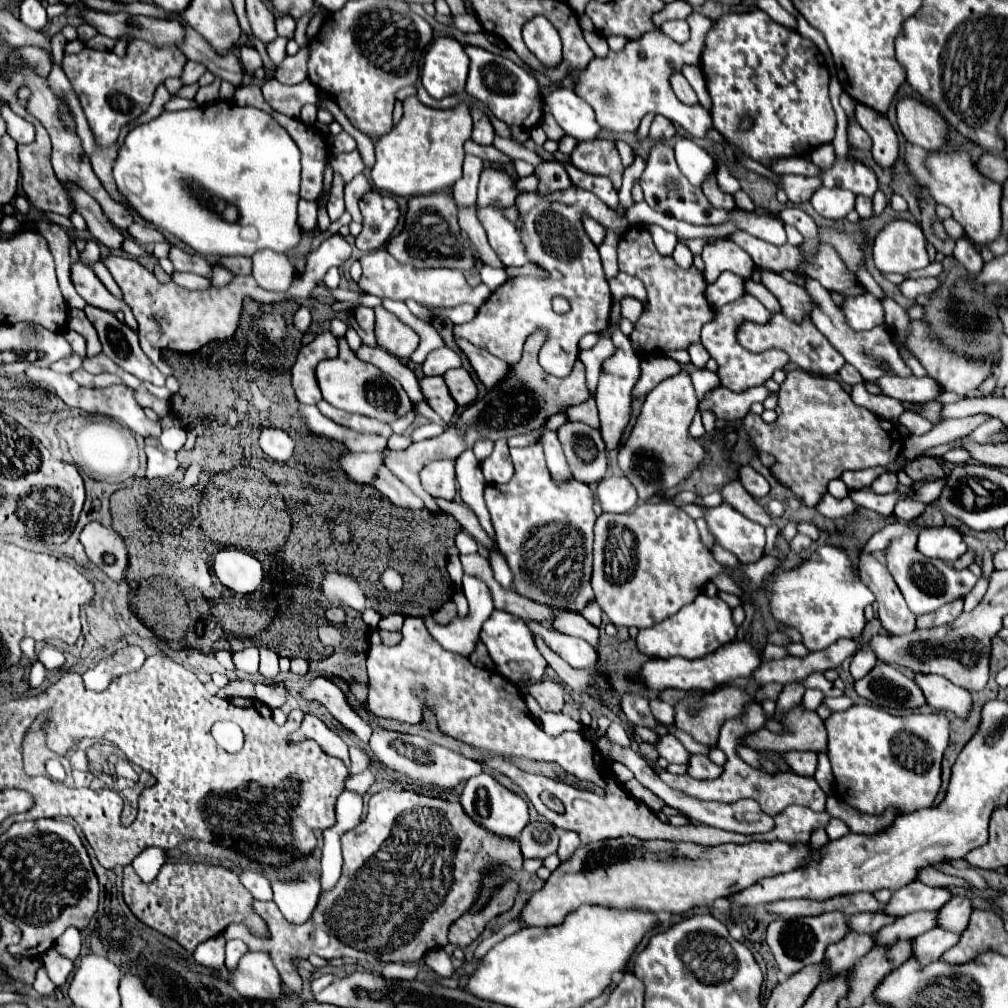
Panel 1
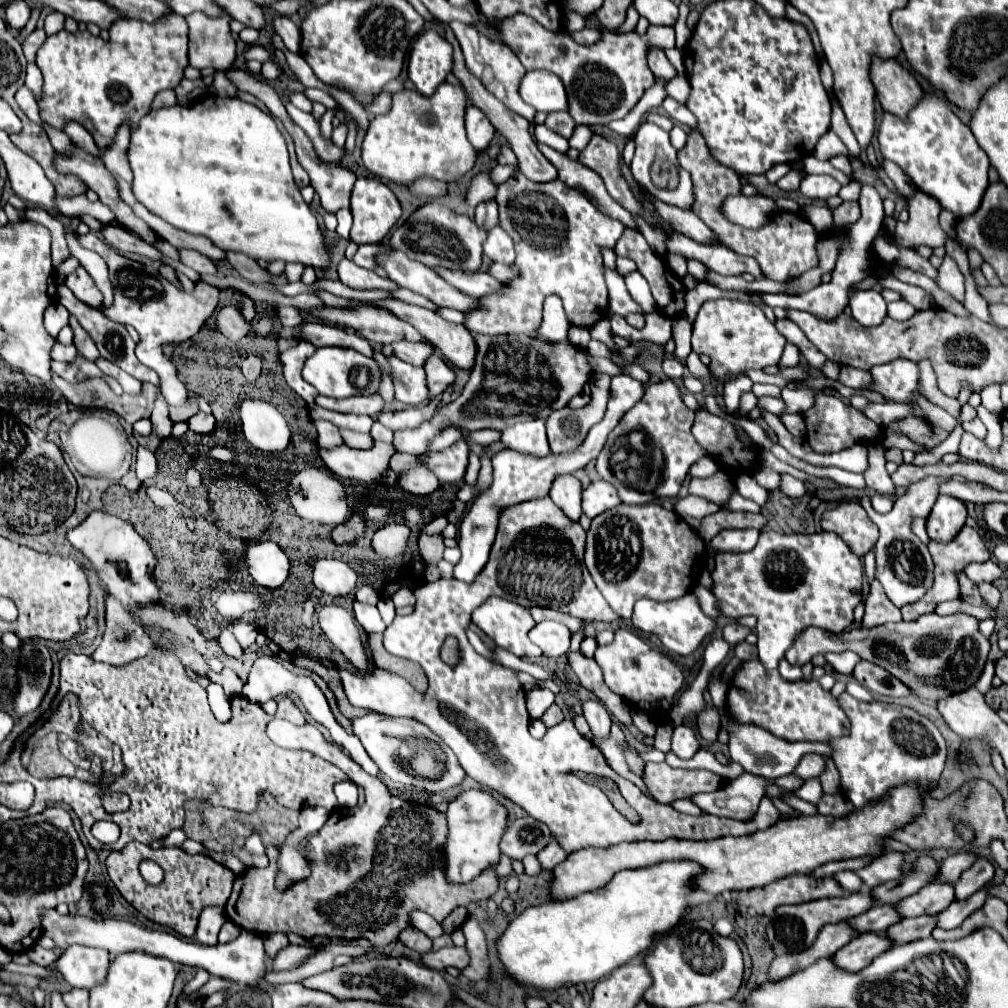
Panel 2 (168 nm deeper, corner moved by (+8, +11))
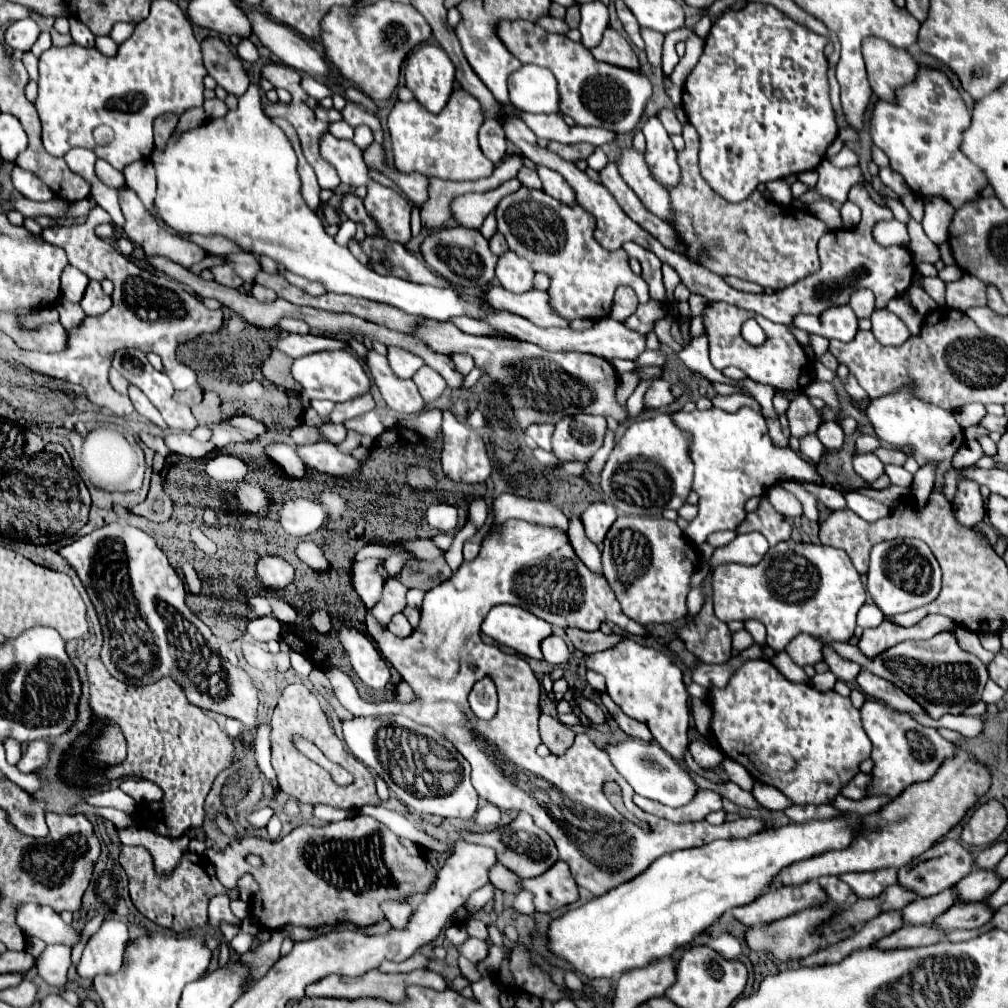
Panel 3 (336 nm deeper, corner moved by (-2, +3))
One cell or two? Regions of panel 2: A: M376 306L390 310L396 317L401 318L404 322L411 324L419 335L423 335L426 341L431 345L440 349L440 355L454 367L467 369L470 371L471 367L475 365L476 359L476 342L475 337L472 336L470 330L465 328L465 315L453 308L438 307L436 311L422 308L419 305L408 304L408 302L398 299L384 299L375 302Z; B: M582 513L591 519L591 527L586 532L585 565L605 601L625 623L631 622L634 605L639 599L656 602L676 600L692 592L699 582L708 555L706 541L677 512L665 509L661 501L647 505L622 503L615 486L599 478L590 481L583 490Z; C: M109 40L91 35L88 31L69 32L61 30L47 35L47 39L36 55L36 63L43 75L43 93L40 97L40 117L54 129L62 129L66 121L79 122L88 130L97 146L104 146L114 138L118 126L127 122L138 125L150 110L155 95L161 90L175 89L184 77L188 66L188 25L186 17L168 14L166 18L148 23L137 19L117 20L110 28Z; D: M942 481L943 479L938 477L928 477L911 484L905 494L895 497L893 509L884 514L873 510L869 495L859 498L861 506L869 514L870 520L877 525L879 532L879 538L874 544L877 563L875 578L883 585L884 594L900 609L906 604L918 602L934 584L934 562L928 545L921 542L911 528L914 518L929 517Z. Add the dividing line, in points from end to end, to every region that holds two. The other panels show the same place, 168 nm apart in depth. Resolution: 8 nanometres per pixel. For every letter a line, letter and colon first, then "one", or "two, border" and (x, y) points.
A: two, border (435, 313), (444, 319), (463, 324)
B: two, border (621, 503), (602, 511), (591, 519)
C: one
D: one

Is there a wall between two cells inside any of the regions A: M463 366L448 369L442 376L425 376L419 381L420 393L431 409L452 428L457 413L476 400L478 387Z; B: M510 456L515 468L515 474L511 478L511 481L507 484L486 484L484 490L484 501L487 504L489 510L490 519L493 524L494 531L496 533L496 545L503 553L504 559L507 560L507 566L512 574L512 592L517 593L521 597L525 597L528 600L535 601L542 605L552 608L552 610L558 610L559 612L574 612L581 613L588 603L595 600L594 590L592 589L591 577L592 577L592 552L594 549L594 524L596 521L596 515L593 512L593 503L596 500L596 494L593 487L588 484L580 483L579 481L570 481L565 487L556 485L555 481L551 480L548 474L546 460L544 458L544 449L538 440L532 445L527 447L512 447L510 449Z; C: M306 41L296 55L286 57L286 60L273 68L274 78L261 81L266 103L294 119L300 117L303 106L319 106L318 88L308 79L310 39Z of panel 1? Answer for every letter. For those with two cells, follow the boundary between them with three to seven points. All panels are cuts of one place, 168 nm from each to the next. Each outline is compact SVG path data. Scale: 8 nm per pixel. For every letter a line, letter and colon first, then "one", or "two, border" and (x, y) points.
A: two, border (442, 376), (450, 397), (460, 409)
B: one
C: two, border (307, 77), (305, 80), (290, 84), (274, 78)

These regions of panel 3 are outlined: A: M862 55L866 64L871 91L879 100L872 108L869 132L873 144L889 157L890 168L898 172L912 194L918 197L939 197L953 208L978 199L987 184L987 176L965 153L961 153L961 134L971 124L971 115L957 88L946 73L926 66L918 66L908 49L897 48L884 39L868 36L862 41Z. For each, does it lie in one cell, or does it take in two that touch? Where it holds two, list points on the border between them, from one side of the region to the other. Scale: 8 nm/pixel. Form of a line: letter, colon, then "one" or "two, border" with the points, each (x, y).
A: two, border (918, 66), (914, 79), (899, 87), (894, 92), (893, 100), (879, 99)

